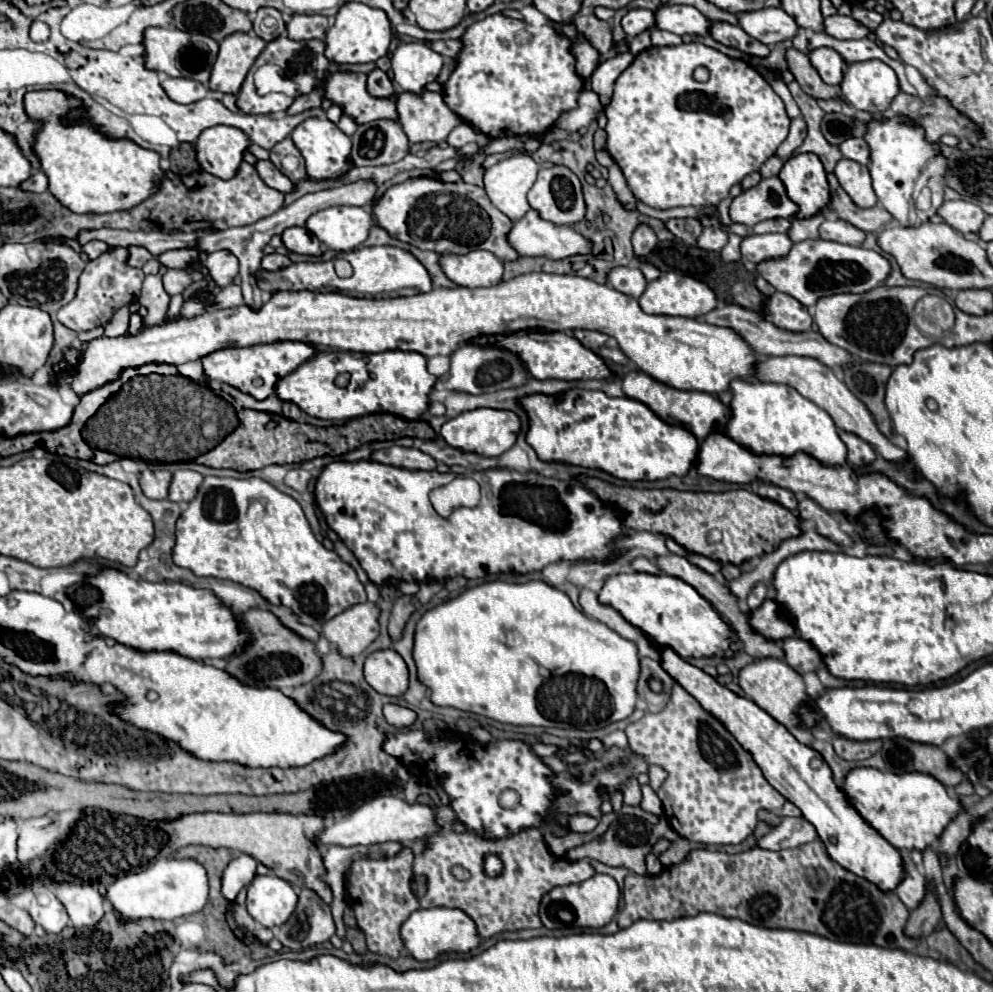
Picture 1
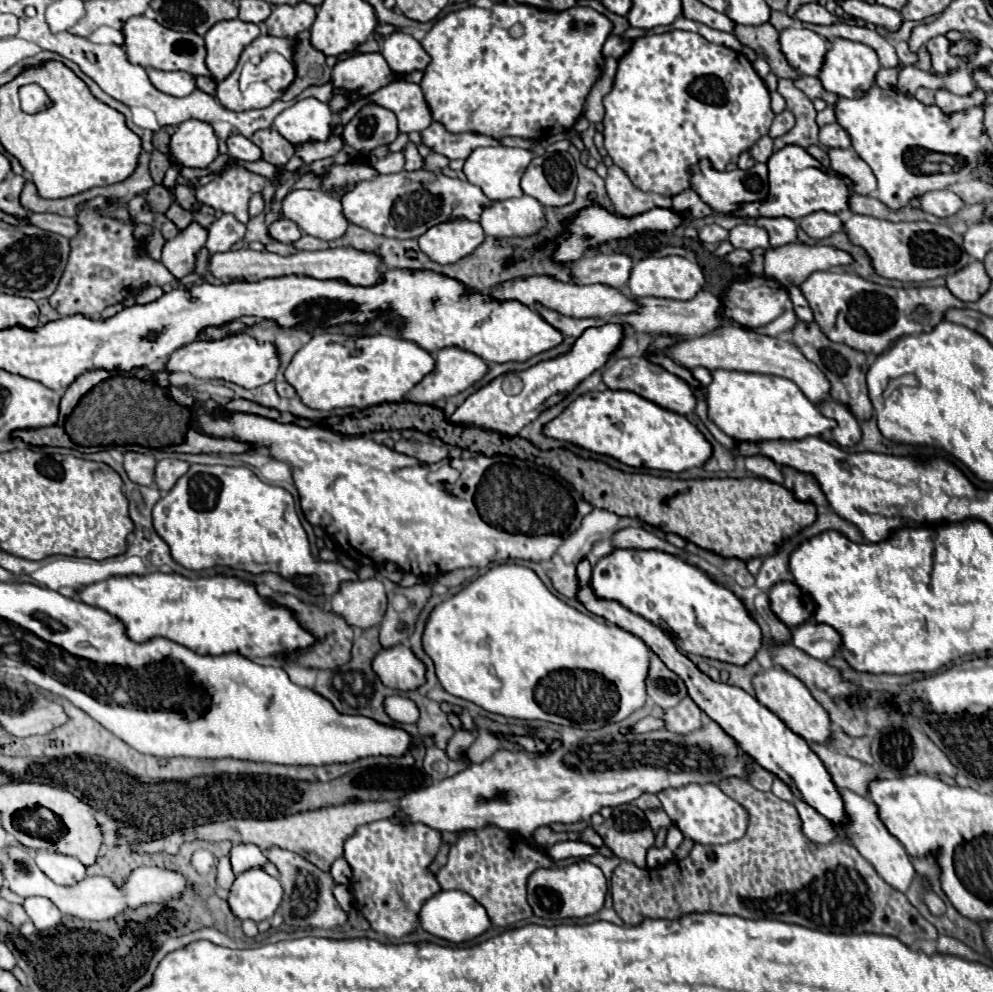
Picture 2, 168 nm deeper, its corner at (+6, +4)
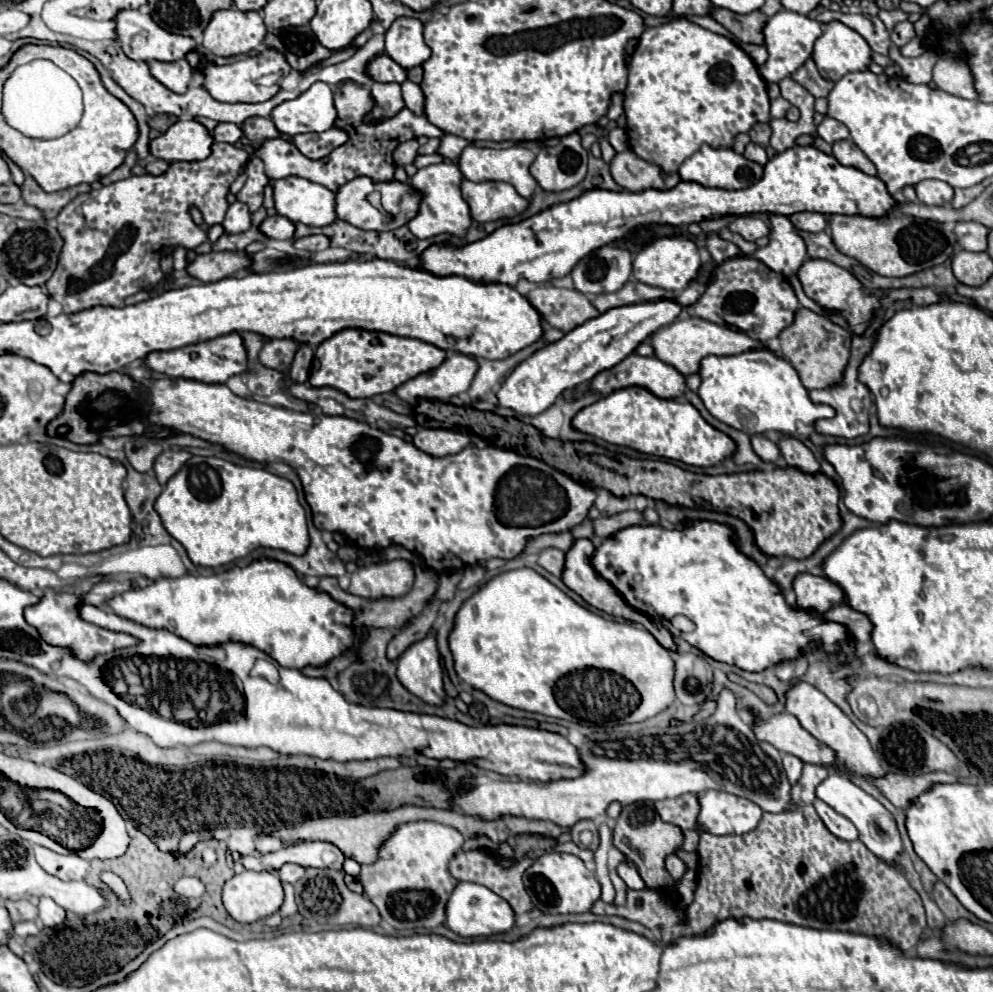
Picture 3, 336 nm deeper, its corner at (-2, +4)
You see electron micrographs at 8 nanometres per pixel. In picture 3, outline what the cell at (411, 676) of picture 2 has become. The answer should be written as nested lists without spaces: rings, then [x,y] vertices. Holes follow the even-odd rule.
[[[434,629],[422,641],[410,645],[396,663],[398,679],[410,693],[430,705],[444,705],[446,693]]]

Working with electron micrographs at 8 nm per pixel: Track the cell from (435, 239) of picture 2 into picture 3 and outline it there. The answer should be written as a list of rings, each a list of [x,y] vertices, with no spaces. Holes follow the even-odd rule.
[[[438,163],[438,165],[428,165],[424,169],[418,169],[410,177],[410,185],[414,191],[420,193],[420,213],[412,221],[408,221],[408,229],[418,237],[418,239],[428,239],[440,233],[452,233],[462,237],[466,229],[470,227],[470,209],[466,201],[462,199],[460,193],[460,181],[462,173],[458,165],[454,163]]]

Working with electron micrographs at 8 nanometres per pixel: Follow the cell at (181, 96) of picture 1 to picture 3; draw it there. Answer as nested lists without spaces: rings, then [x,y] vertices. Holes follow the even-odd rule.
[[[148,61],[148,67],[152,77],[174,93],[184,93],[192,77],[188,61]]]

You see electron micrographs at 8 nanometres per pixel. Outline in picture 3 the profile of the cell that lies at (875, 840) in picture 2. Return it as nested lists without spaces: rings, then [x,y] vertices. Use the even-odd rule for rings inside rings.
[[[830,773],[818,787],[816,787],[816,797],[818,799],[822,799],[824,803],[828,803],[834,811],[838,811],[840,815],[844,815],[844,817],[848,817],[854,825],[856,825],[856,829],[858,829],[858,833],[860,833],[860,841],[874,853],[874,855],[878,855],[880,859],[884,859],[884,861],[890,861],[890,863],[896,863],[898,867],[900,867],[900,863],[898,863],[898,853],[902,851],[902,841],[900,841],[900,833],[898,833],[898,829],[896,829],[896,821],[892,819],[892,813],[882,805],[882,803],[878,803],[874,797],[870,797],[868,793],[864,793],[858,785],[854,785],[852,781],[848,781],[848,779],[844,779],[844,777],[840,777],[840,775],[836,775],[836,773]]]

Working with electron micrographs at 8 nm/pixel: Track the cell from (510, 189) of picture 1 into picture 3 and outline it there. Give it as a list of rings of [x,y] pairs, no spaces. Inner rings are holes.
[[[468,145],[460,157],[458,157],[458,167],[462,175],[470,181],[504,181],[514,185],[516,193],[522,197],[530,197],[536,189],[536,179],[530,175],[530,163],[534,161],[534,153],[526,147],[508,147],[508,149],[486,149],[486,147],[474,147]]]

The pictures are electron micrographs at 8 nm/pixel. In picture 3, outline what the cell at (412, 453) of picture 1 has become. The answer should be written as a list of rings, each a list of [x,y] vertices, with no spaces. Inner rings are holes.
[[[420,429],[414,435],[414,445],[428,455],[446,457],[470,445],[470,435],[452,429]]]

